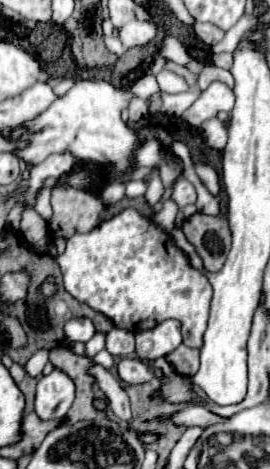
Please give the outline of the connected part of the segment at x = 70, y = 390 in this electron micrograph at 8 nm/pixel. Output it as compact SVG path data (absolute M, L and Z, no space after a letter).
M54 368L50 374L42 376L36 386L36 412L42 420L64 418L76 396L74 380L64 372Z

